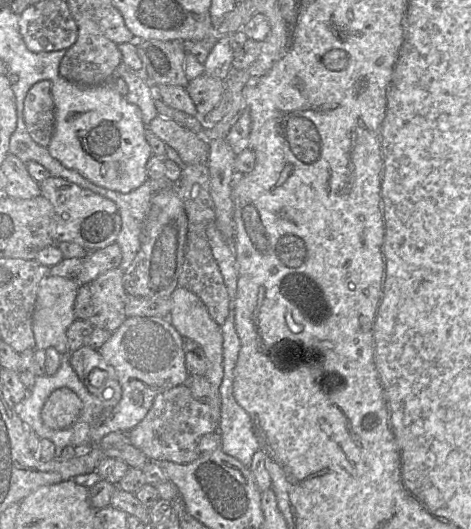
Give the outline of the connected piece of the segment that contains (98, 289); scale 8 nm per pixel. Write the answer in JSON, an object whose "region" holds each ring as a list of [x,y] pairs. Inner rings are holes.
{"region":[[[117,267],[102,273],[89,284],[92,315],[87,321],[95,328],[113,333],[127,318],[123,276],[124,271]]]}

